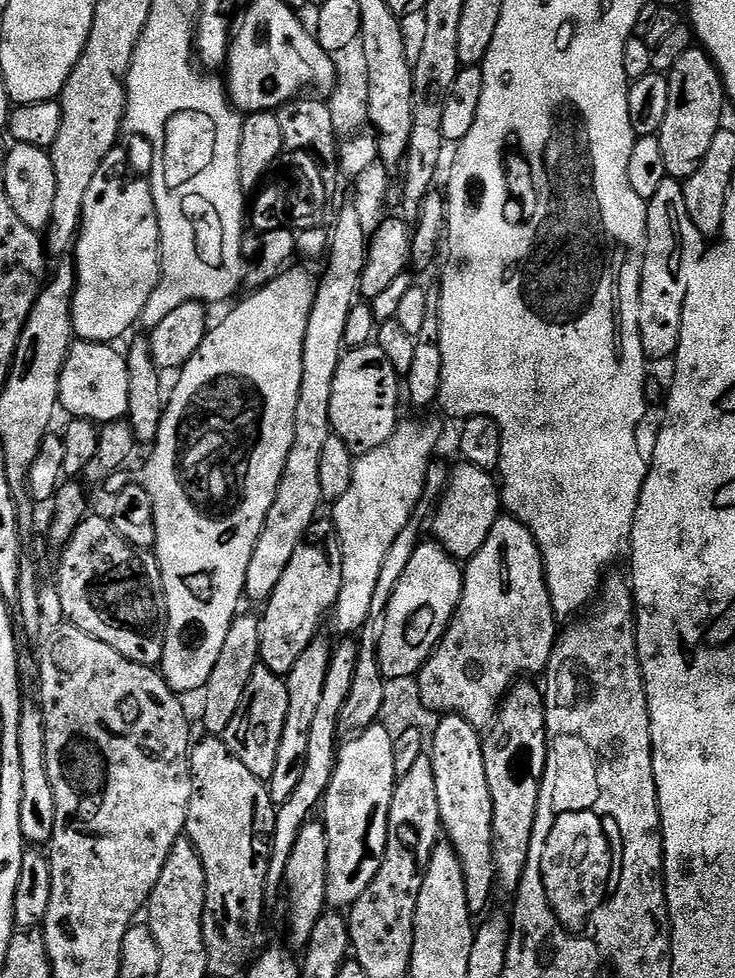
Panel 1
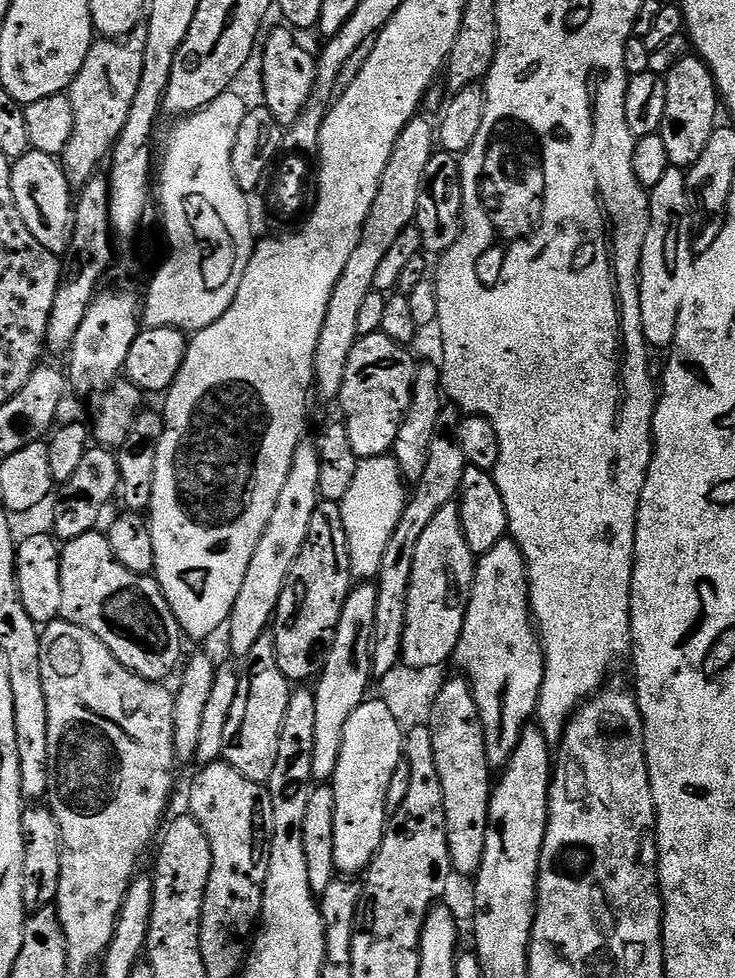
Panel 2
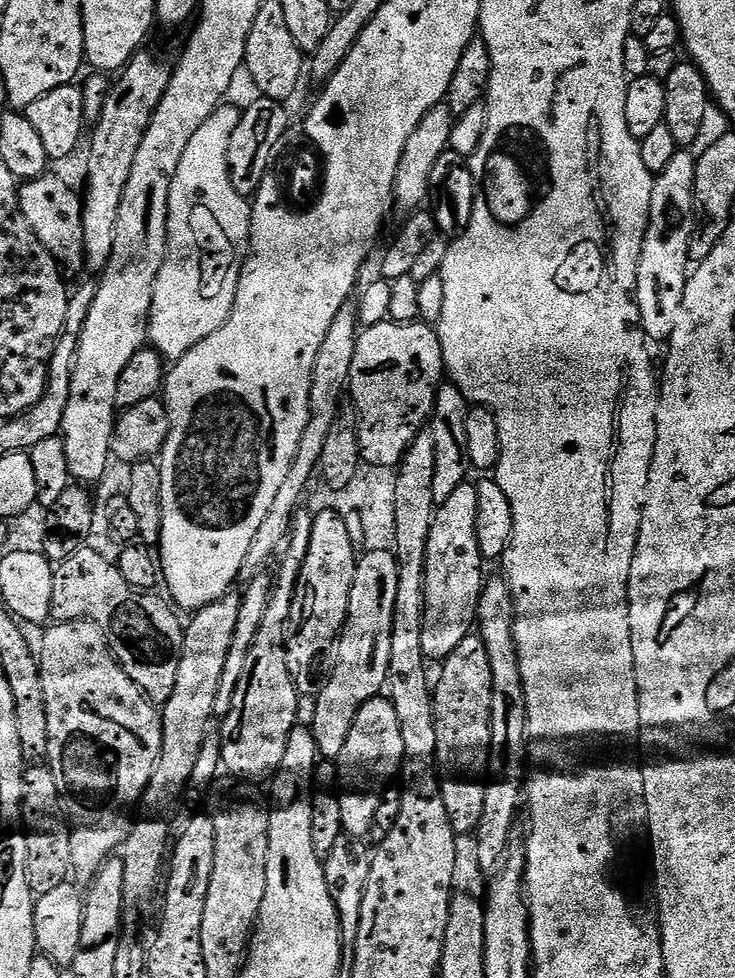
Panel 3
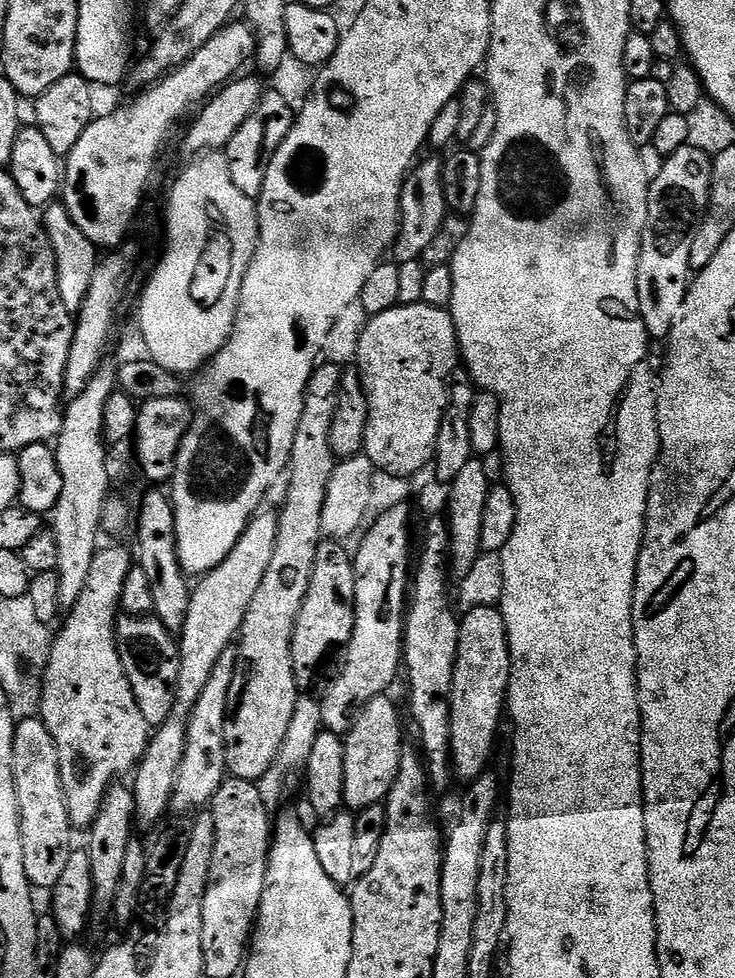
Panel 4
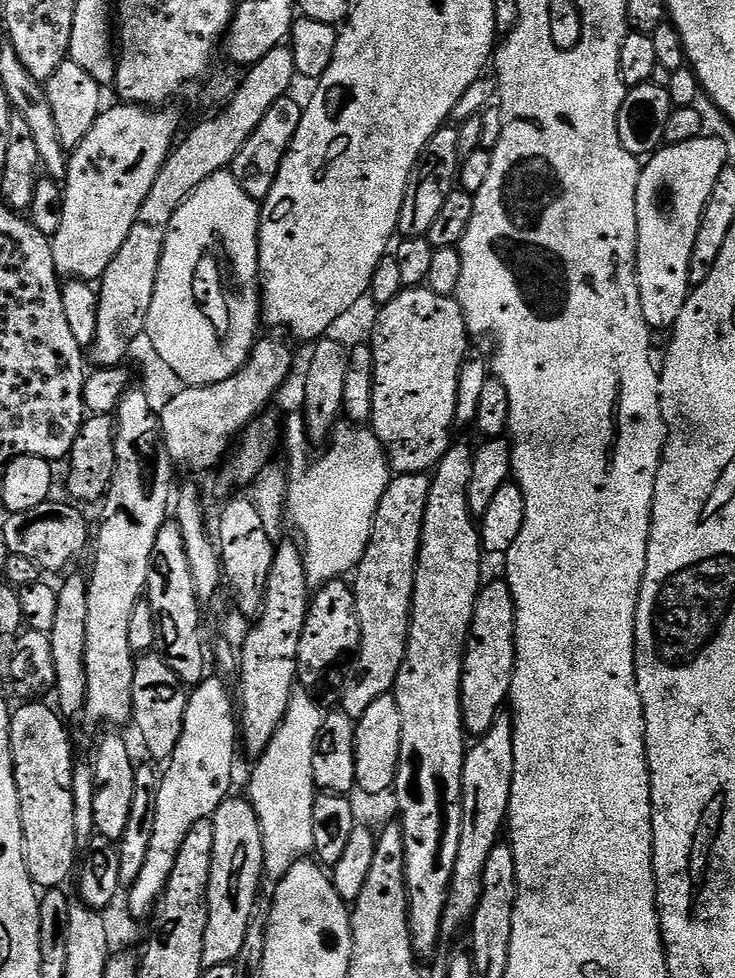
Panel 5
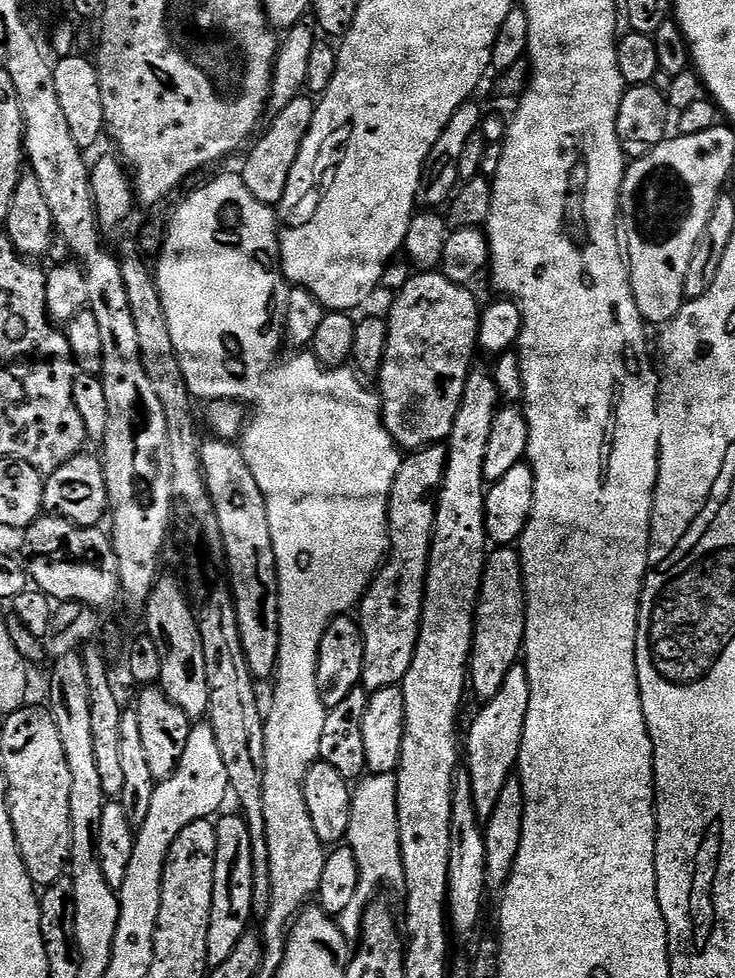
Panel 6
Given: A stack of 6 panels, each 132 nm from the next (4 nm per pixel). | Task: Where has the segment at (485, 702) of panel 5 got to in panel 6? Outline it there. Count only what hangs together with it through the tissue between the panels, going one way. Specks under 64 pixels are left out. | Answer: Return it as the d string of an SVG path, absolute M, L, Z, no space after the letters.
M496 546L487 553L484 573L480 583L480 601L476 603L476 625L472 635L472 659L468 662L471 691L491 694L502 686L506 674L521 659L526 630L528 604L524 600L524 575L520 565L520 553L512 546Z

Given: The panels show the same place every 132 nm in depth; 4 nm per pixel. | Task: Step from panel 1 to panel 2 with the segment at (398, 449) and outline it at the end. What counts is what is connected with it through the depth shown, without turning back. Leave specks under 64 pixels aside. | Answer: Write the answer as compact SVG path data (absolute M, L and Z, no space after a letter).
M365 456L357 463L354 482L350 482L346 498L338 501L342 510L342 526L346 526L350 570L357 581L372 582L379 577L386 542L390 542L409 499L410 492L395 456Z

